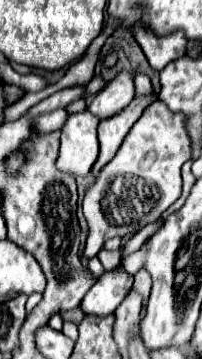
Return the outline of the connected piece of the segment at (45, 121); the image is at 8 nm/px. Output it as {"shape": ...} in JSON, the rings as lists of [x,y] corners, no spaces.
{"shape":[[[56,109],[54,113],[46,113],[46,115],[40,115],[32,121],[32,127],[40,127],[40,135],[46,135],[50,131],[56,131],[56,129],[62,129],[62,125],[66,123],[68,119],[68,111],[66,109]]]}

